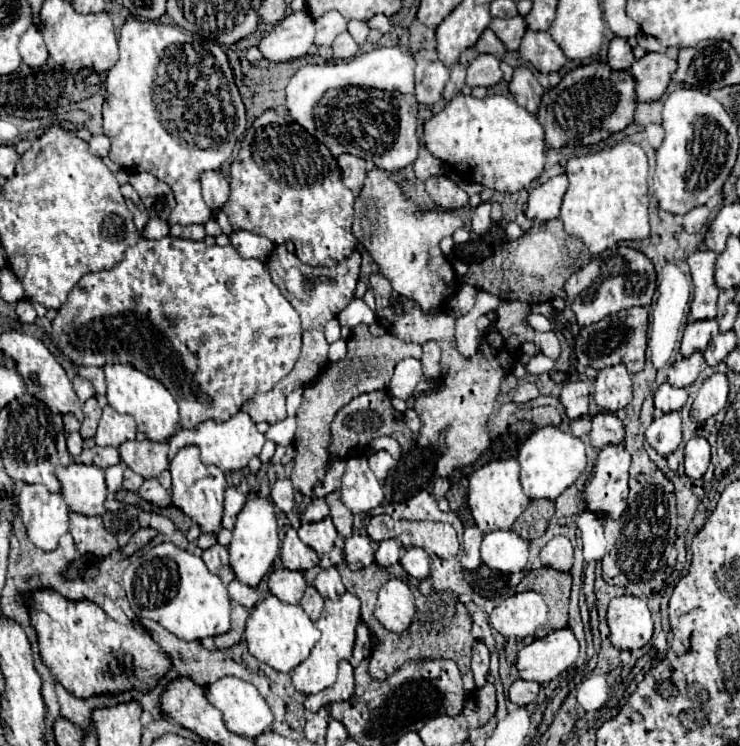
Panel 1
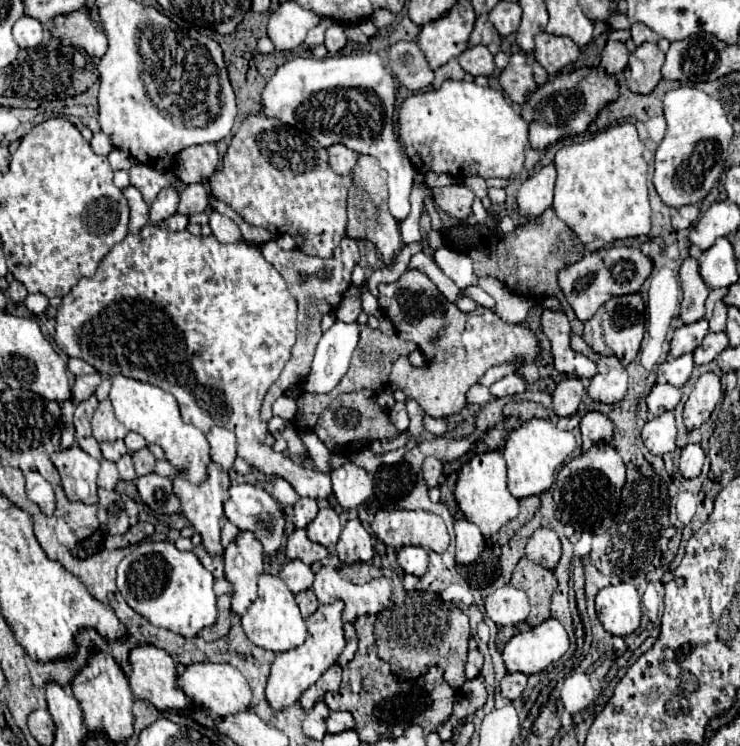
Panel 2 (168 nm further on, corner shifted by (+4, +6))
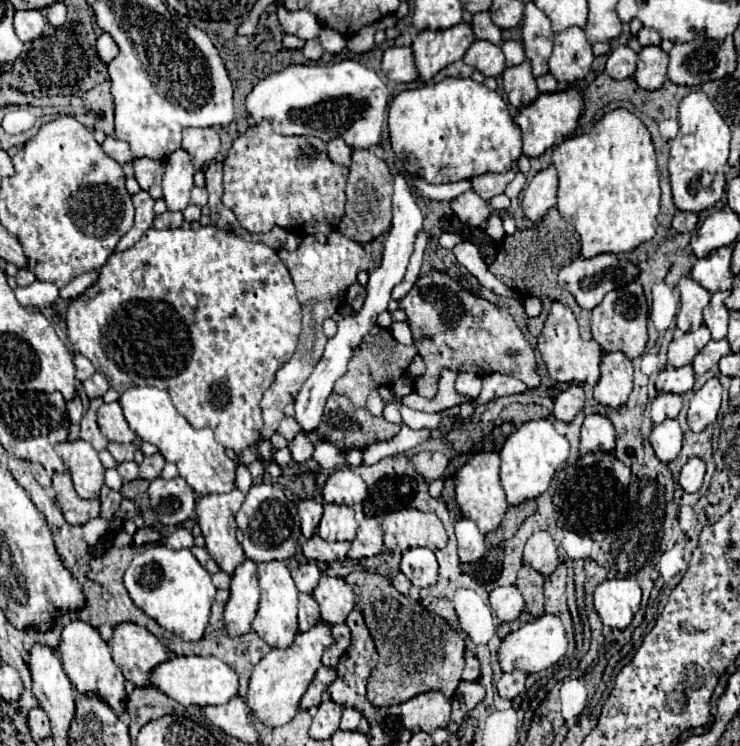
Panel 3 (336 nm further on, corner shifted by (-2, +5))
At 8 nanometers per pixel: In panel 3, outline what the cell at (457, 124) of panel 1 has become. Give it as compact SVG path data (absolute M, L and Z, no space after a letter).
M445 78L439 84L405 90L391 104L405 106L391 106L387 118L393 152L401 160L407 174L423 178L429 184L447 184L471 180L487 172L505 172L521 156L521 130L513 124L507 104L497 92L471 78Z

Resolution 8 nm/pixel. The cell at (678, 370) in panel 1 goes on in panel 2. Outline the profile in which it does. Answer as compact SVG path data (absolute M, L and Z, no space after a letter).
M685 353L681 357L669 357L665 363L659 365L657 381L681 387L691 377L693 367L695 367L695 363L693 363L693 355L691 353Z

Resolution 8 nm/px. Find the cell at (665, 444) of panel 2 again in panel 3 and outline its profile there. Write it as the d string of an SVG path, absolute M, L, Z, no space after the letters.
M665 420L657 426L653 426L649 440L651 440L651 446L655 450L655 456L661 462L669 464L681 452L681 438L683 438L683 432L679 428L679 422L677 420Z

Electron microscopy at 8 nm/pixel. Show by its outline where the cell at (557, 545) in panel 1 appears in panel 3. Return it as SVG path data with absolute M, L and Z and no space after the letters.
M537 532L527 540L525 552L523 552L523 564L529 564L543 576L549 576L555 572L557 548L549 532Z

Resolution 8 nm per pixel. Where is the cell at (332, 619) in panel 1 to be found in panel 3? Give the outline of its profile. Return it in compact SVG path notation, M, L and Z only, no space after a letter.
M319 620L317 626L313 626L309 632L297 634L293 644L285 650L271 648L267 656L259 660L259 664L253 668L247 688L245 704L251 710L251 714L261 720L265 726L283 726L293 720L295 712L299 710L299 700L309 688L315 670L321 666L321 654L325 648L333 644L331 628L327 622Z

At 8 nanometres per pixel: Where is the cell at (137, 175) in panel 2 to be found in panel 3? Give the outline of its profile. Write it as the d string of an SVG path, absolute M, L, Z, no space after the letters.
M135 158L135 180L139 182L141 190L149 192L153 198L161 198L161 180L165 174L165 162L151 160L151 158Z

